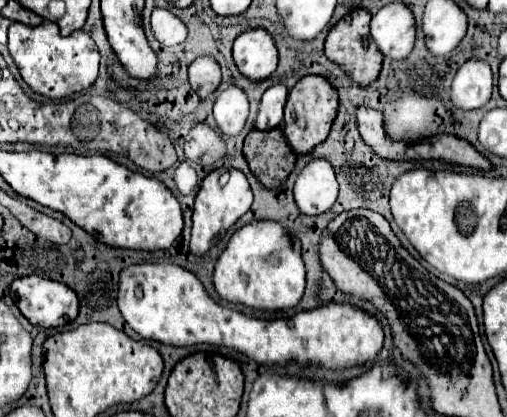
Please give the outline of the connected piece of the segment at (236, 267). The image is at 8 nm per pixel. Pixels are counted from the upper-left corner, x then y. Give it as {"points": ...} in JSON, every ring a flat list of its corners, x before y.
{"points":[[277,221,247,223,231,235,225,251,219,255,219,259,215,263,213,283,215,283,215,289,221,295,221,299,225,299,229,303,243,303,249,307,269,309,269,311,295,307,301,301,303,291,305,291,305,265,301,259,301,241,291,239,291,235,285,231,285,227,281,227,281,223,277,223]]}

